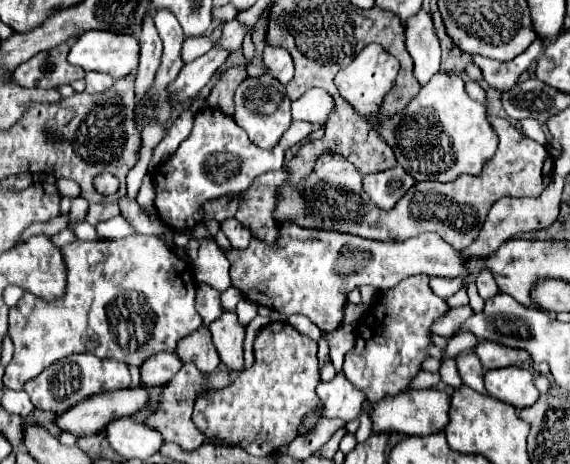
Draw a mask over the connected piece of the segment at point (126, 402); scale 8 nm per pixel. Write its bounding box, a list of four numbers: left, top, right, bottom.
[53,389,147,437]

